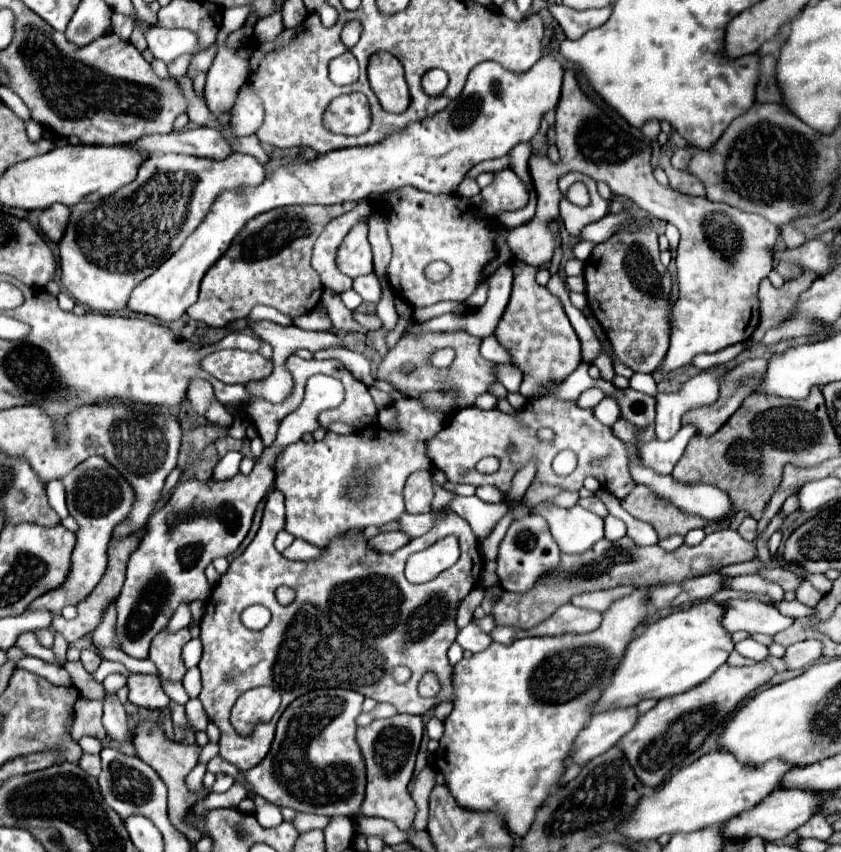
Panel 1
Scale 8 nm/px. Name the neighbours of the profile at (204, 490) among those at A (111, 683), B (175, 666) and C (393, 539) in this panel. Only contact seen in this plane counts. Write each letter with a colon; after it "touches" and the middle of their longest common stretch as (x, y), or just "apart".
A: apart
B: touches (152, 639)
C: apart

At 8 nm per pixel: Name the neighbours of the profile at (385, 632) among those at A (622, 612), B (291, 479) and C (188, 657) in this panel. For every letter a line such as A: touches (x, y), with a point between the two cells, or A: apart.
A: touches (451, 684)
B: touches (343, 533)
C: touches (202, 651)

